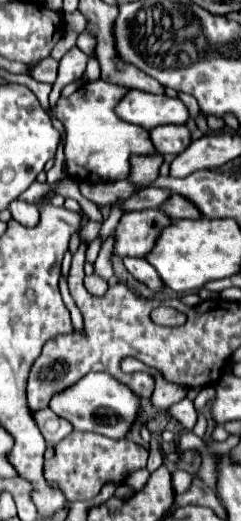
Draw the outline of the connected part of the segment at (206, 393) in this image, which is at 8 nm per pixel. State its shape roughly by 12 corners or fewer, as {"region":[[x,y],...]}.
{"region":[[212,385],[204,387],[194,399],[195,409],[213,400]]}

